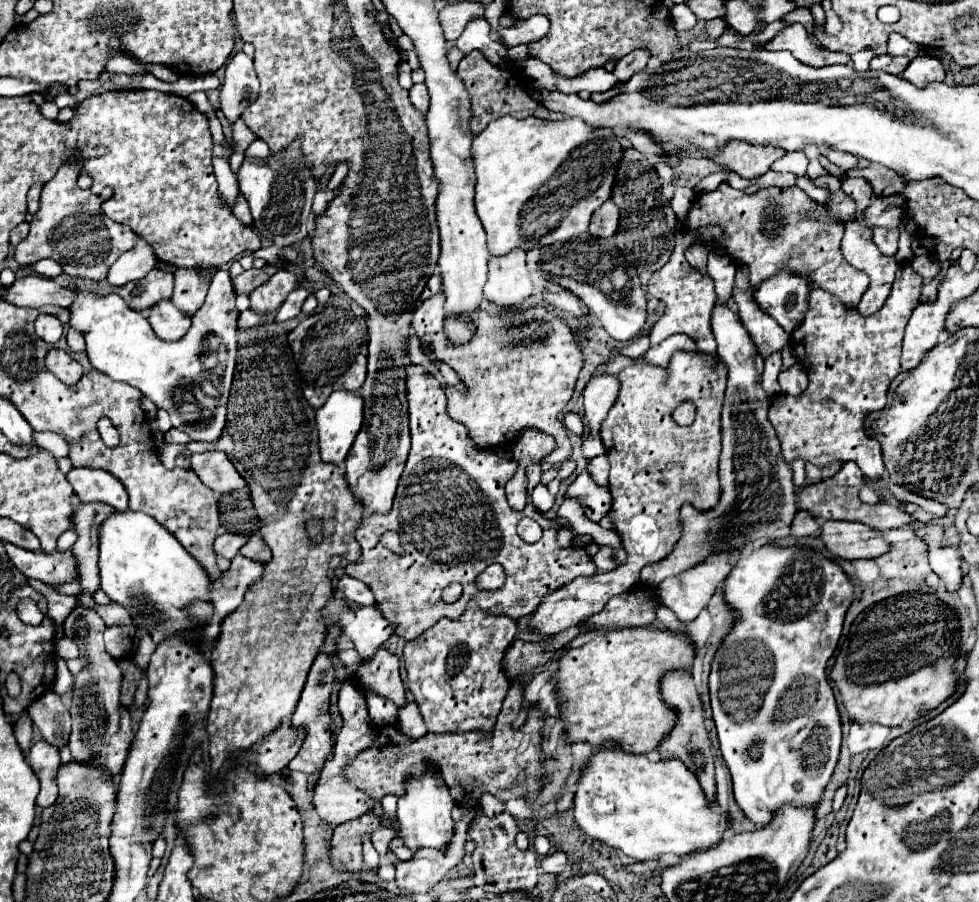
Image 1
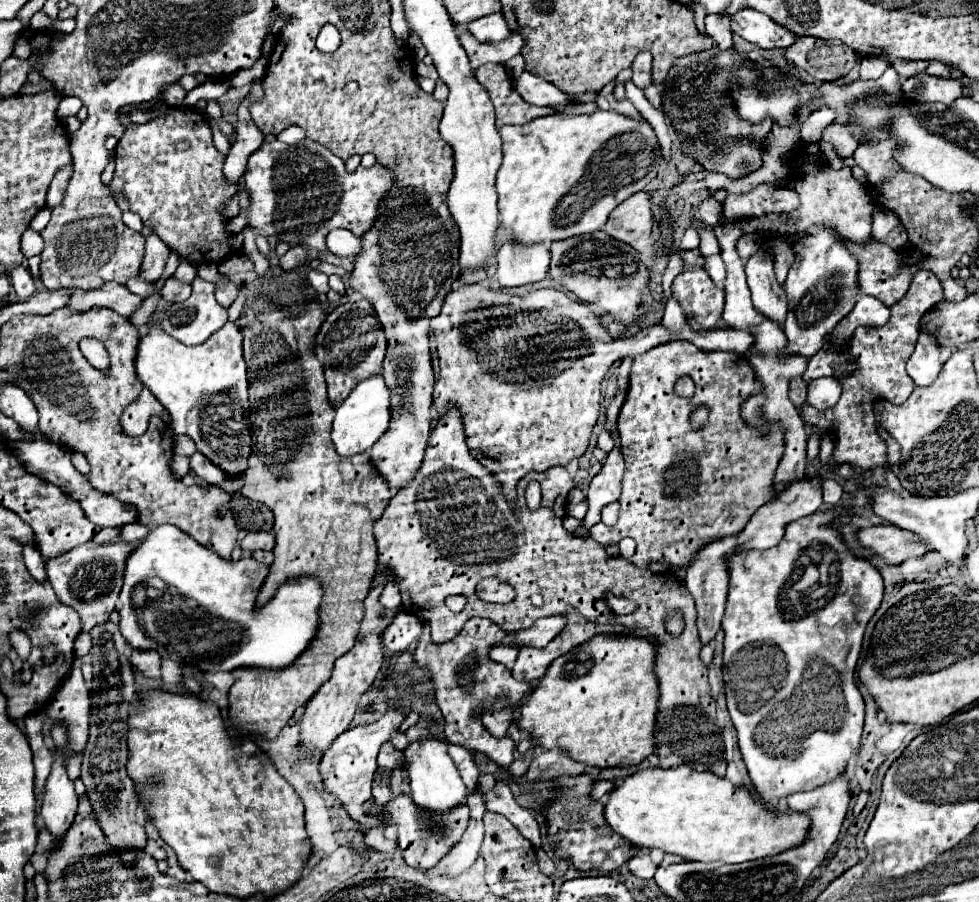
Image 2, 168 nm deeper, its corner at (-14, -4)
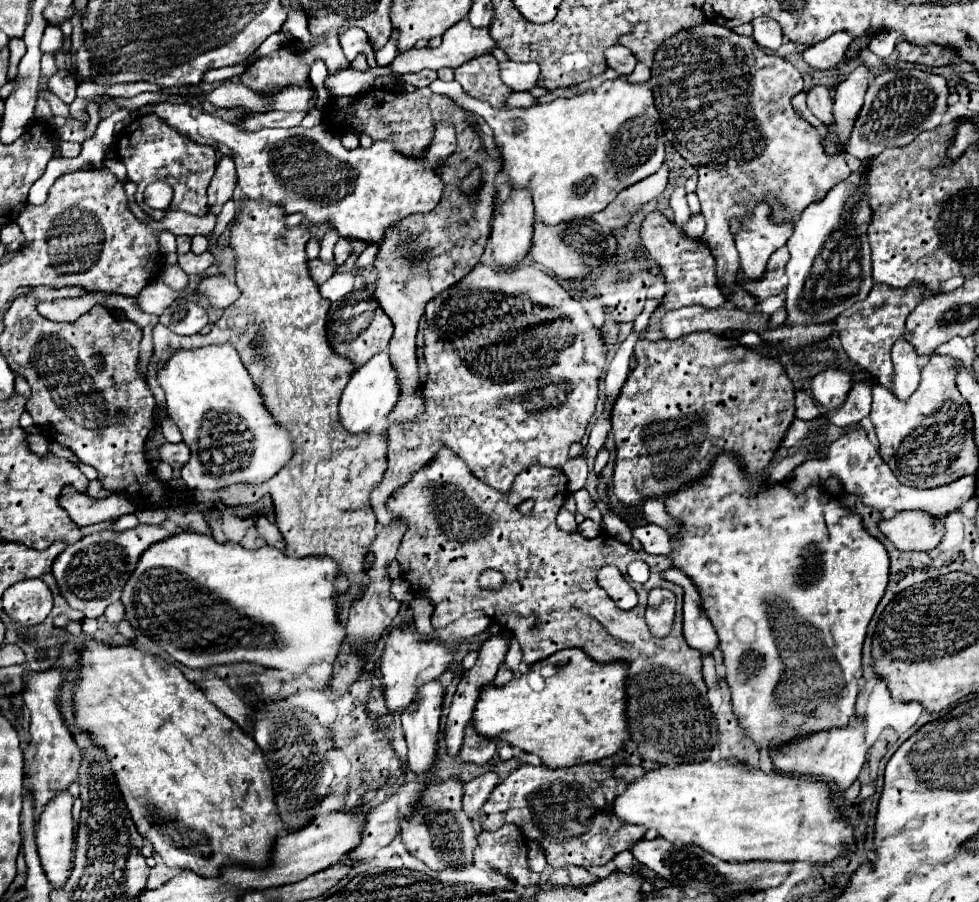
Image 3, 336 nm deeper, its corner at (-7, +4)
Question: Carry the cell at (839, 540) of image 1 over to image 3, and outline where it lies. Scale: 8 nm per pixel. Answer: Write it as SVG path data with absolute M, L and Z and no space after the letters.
M900 512L892 516L890 520L878 522L880 532L900 550L900 552L910 552L910 550L932 550L936 544L942 540L942 524L936 522L930 514L926 512Z

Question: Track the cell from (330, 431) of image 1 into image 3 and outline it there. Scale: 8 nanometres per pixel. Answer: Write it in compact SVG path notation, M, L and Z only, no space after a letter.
M376 354L370 362L360 366L348 380L340 398L340 424L348 434L360 432L380 432L386 426L386 416L398 402L396 372L388 360L388 354Z

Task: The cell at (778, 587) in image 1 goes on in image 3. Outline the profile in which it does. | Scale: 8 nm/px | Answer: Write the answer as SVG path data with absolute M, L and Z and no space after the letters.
M722 454L702 480L692 482L688 484L688 488L682 488L680 492L666 498L666 512L678 522L678 528L670 532L670 536L682 538L682 544L674 546L670 552L672 566L682 568L694 580L702 594L704 610L708 612L708 618L712 620L716 634L720 638L720 650L726 666L726 684L732 694L734 714L738 718L738 724L744 728L744 734L760 748L776 750L784 744L790 744L792 740L810 736L812 732L826 732L826 728L846 728L850 724L850 718L854 718L854 704L862 678L862 642L866 636L866 626L876 610L876 604L880 602L886 590L890 562L886 548L864 530L860 516L854 510L844 508L836 498L838 496L828 494L824 488L820 490L818 486L812 486L802 496L796 496L788 492L782 486L782 482L748 478L742 472L742 466L728 454Z

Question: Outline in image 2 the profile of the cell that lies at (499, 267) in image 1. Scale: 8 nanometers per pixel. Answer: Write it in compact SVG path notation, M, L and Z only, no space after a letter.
M513 238L505 240L497 252L497 282L501 288L537 284L549 270L549 248L545 244L519 246Z

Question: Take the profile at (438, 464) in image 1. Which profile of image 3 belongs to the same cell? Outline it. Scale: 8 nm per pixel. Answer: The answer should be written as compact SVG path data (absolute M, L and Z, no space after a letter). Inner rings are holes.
M440 448L432 458L432 464L424 464L420 472L412 474L410 484L396 490L388 498L388 512L406 524L406 532L402 536L400 548L396 552L396 560L400 562L402 578L410 584L414 596L422 596L432 600L434 614L432 626L436 630L446 628L450 622L458 620L468 612L482 610L502 628L514 632L516 640L522 646L522 662L532 666L546 656L564 650L564 648L582 648L596 662L614 662L626 660L630 664L626 678L628 692L628 726L632 740L638 744L638 752L642 758L658 762L658 764L682 764L682 762L702 762L708 760L712 752L712 742L718 740L716 720L710 712L710 704L706 698L706 684L702 680L702 654L690 648L682 634L682 588L664 580L662 574L672 568L672 560L668 556L652 556L646 552L634 552L630 544L624 544L608 534L600 534L596 538L584 538L582 534L568 534L556 526L556 514L560 510L560 502L568 494L568 480L562 470L546 468L534 464L530 470L524 470L516 476L514 488L508 496L502 496L482 480L476 480L468 472L464 460L454 456L448 448ZM558 496L558 504L554 498ZM532 498L534 508L530 516L522 516L516 512L516 506L524 500ZM632 560L644 560L650 566L650 580L646 584L636 584L626 574L626 566ZM602 566L616 566L622 576L628 578L630 586L638 592L638 604L632 610L620 610L614 600L600 588L596 574ZM494 568L504 574L504 588L498 592L486 592L478 588L478 576L482 570ZM652 588L668 588L676 594L676 618L674 628L666 638L656 638L650 634L644 622L644 610L648 592ZM536 620L540 620L540 628L534 628ZM640 660L640 664L636 664ZM684 744L684 746L682 746ZM684 748L684 750L682 750ZM684 752L684 754L682 754Z

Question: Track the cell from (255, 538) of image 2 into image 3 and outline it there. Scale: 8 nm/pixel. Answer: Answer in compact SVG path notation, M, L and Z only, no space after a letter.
M260 516L260 518L256 520L256 530L258 530L258 534L266 540L268 546L278 548L278 550L284 550L284 540L282 540L276 524L270 522L266 516Z

